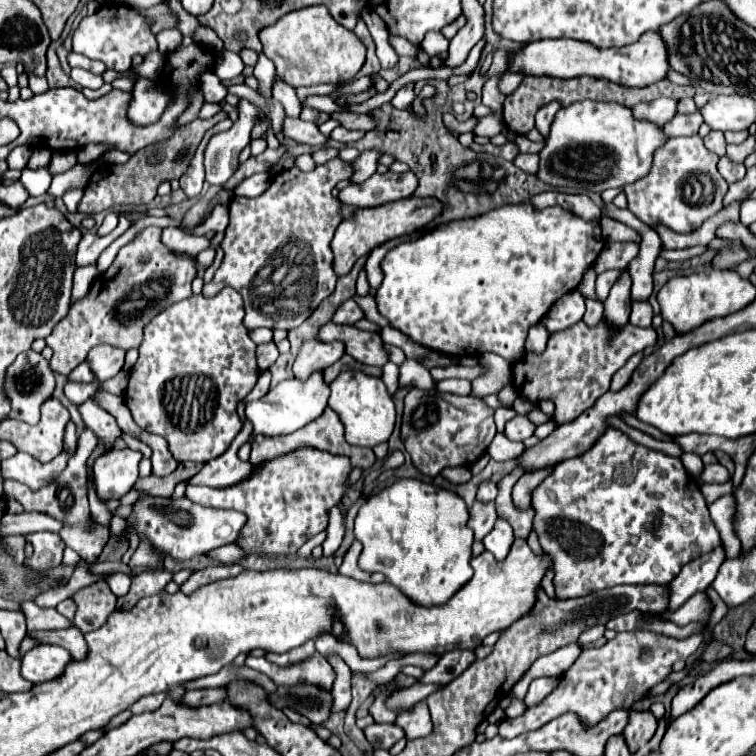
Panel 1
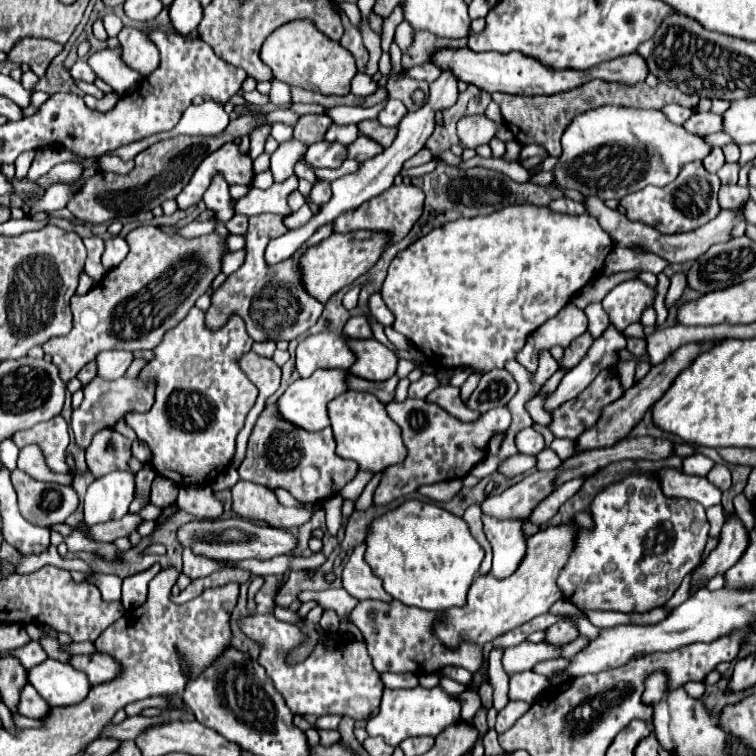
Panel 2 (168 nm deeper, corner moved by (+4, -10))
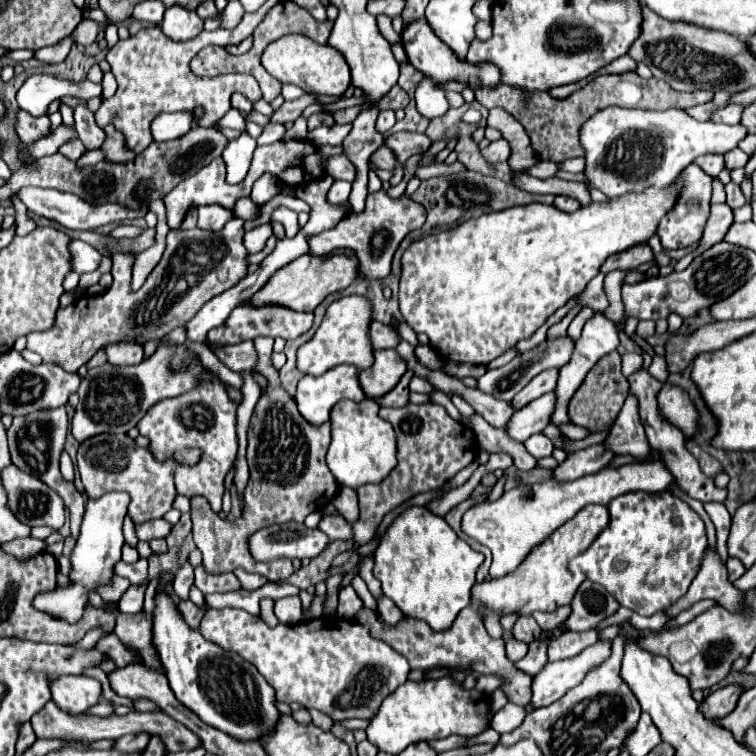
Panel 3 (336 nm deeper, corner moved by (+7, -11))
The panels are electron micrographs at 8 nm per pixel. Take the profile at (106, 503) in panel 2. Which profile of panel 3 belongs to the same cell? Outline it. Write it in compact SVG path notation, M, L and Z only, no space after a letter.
M113 492L105 494L97 500L89 500L81 534L77 538L77 544L71 552L71 572L69 572L69 586L57 586L49 592L41 592L33 600L33 608L39 612L45 612L53 618L61 618L69 624L75 624L83 618L83 610L89 606L89 592L97 592L99 586L109 584L113 578L113 568L121 560L121 548L123 548L123 520L127 516L127 504L129 494L127 492Z

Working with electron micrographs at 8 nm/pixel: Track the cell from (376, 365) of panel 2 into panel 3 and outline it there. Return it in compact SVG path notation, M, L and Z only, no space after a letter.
M377 350L375 364L367 370L361 370L359 382L367 396L381 398L397 386L397 382L405 372L407 372L407 364L395 350Z

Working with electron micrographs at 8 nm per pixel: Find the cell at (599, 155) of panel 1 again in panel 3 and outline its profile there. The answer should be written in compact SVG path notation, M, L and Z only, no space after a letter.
M609 106L581 128L581 144L587 152L585 176L591 186L599 188L605 196L623 196L629 184L629 160L631 160L631 190L641 190L649 186L665 186L675 180L679 172L701 154L725 154L747 136L747 128L737 124L717 124L699 122L691 118L685 110L629 110L619 106Z

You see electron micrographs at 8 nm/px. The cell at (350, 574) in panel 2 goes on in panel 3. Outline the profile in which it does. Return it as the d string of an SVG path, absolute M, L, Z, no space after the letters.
M383 596L379 602L377 602L377 606L379 606L379 612L381 612L381 618L385 620L385 624L389 624L389 626L395 626L397 622L401 622L403 620L403 614L401 614L401 610L387 598L387 596Z

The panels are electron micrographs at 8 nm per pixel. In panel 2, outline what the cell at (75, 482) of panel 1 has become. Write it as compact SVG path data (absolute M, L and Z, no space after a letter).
M18 469L12 473L12 485L18 493L20 513L34 525L62 523L78 507L78 495L72 485L36 481Z

